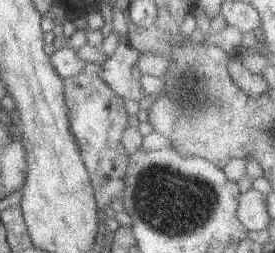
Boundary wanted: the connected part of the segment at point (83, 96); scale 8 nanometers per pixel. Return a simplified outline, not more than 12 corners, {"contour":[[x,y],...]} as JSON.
{"contour":[[97,74],[63,79],[68,128],[108,211],[129,155],[122,99]]}

